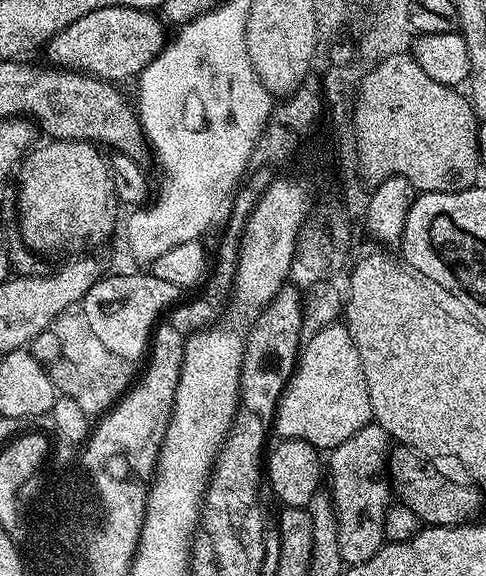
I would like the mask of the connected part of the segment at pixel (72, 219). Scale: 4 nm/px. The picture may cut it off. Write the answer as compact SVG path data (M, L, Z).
M52 140L23 157L18 168L18 177L24 184L23 205L24 237L23 246L44 258L75 258L89 251L88 242L104 244L116 228L118 201L109 161L97 145L86 140Z

